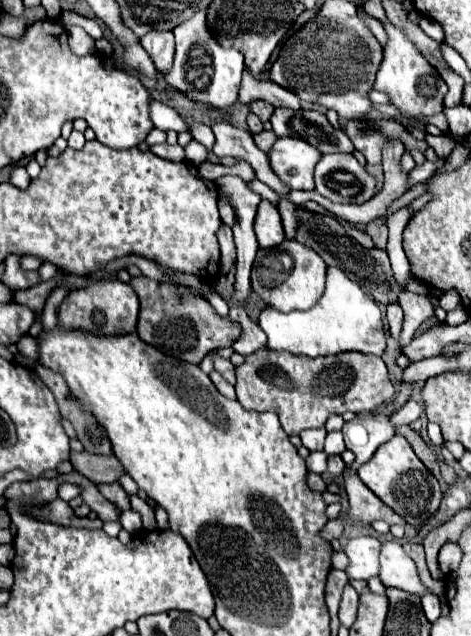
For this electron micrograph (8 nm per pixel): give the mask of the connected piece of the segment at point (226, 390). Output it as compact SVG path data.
M211 372L211 374L209 374L209 378L211 378L211 382L215 384L215 388L217 388L223 396L227 396L227 398L235 398L235 390L233 390L233 386L231 386L227 380L223 380L223 378L221 378L221 374Z

